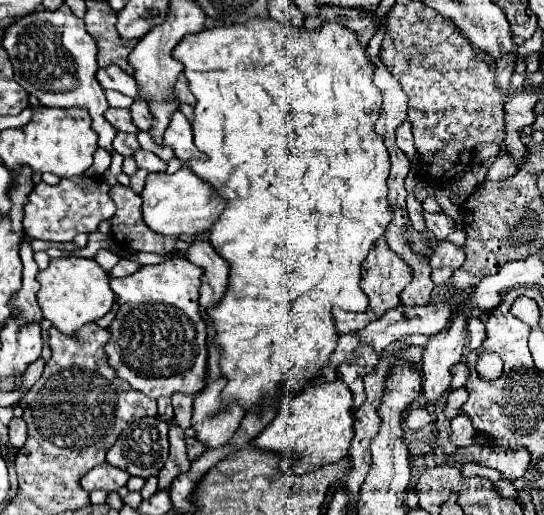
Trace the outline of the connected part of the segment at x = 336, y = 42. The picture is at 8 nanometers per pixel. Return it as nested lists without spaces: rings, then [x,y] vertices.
[[[255,17],[249,23],[211,27],[203,29],[201,33],[183,37],[173,49],[173,57],[185,65],[183,73],[189,79],[189,89],[197,99],[193,135],[197,149],[207,155],[207,161],[189,161],[189,167],[195,175],[211,183],[223,199],[229,201],[225,211],[209,229],[209,239],[215,239],[215,251],[221,253],[221,257],[225,257],[231,265],[229,289],[219,301],[219,305],[215,309],[209,309],[209,317],[217,329],[215,341],[223,345],[221,373],[227,377],[227,385],[221,395],[225,399],[237,399],[245,411],[255,411],[253,407],[259,407],[265,395],[275,397],[279,393],[285,393],[285,387],[289,387],[289,391],[293,393],[301,391],[303,385],[317,373],[321,373],[321,369],[329,363],[329,357],[335,351],[339,339],[333,327],[333,307],[359,313],[365,311],[365,307],[369,305],[365,293],[359,287],[361,263],[373,249],[377,239],[383,237],[387,225],[393,221],[393,209],[387,199],[389,155],[383,139],[375,131],[375,121],[381,115],[381,91],[373,85],[373,61],[367,57],[367,47],[361,49],[357,33],[353,33],[353,29],[347,29],[341,23],[329,21],[325,21],[321,29],[305,29],[283,27],[271,17]]]

